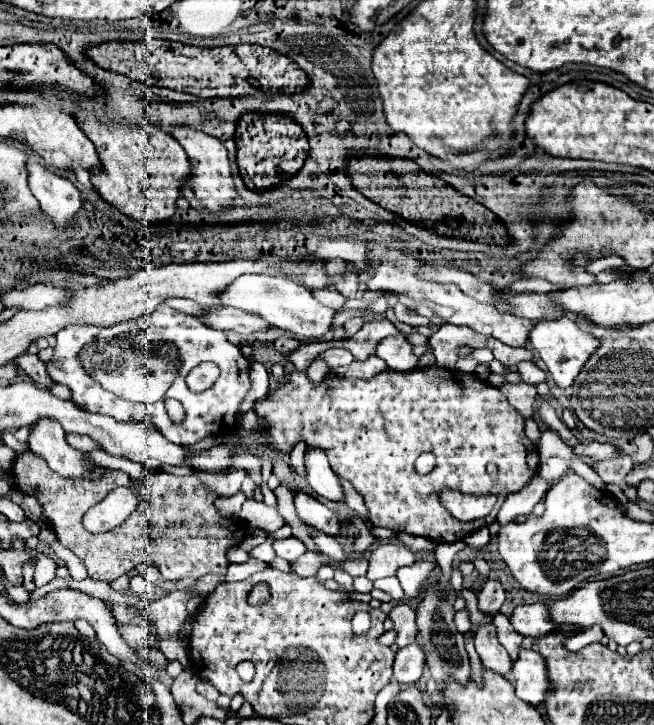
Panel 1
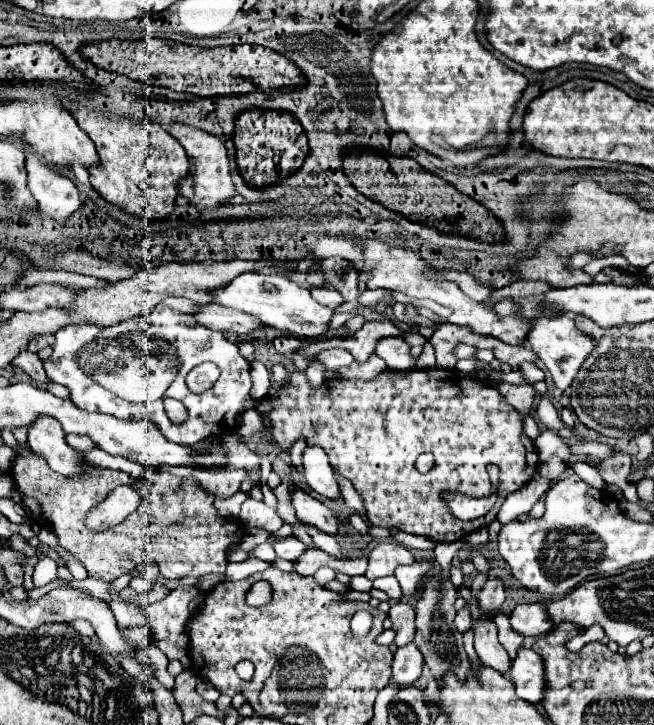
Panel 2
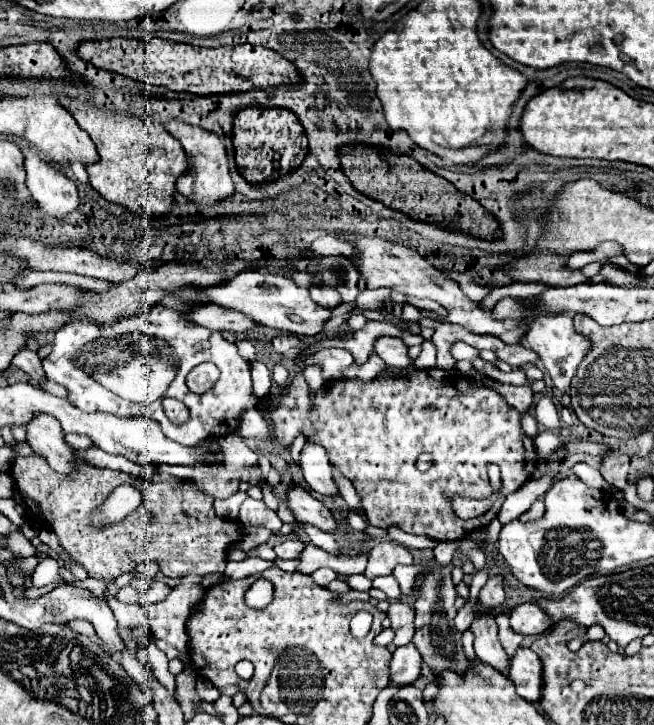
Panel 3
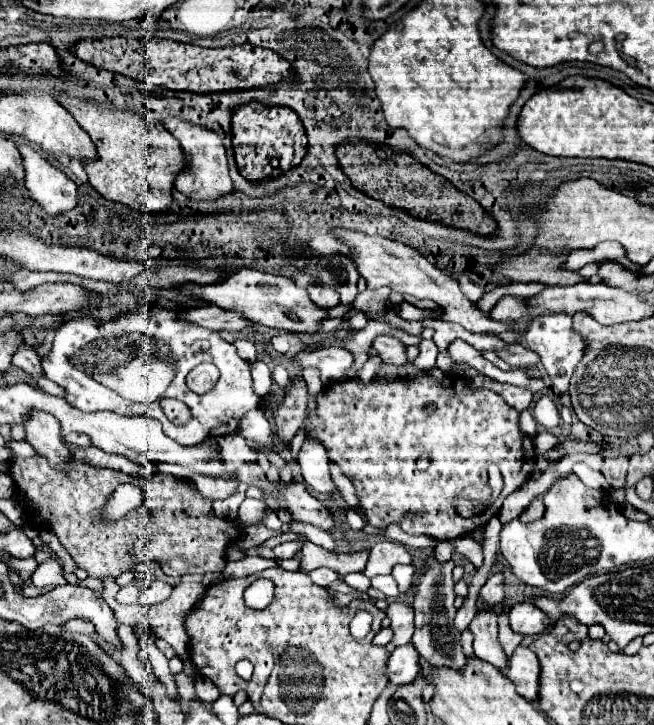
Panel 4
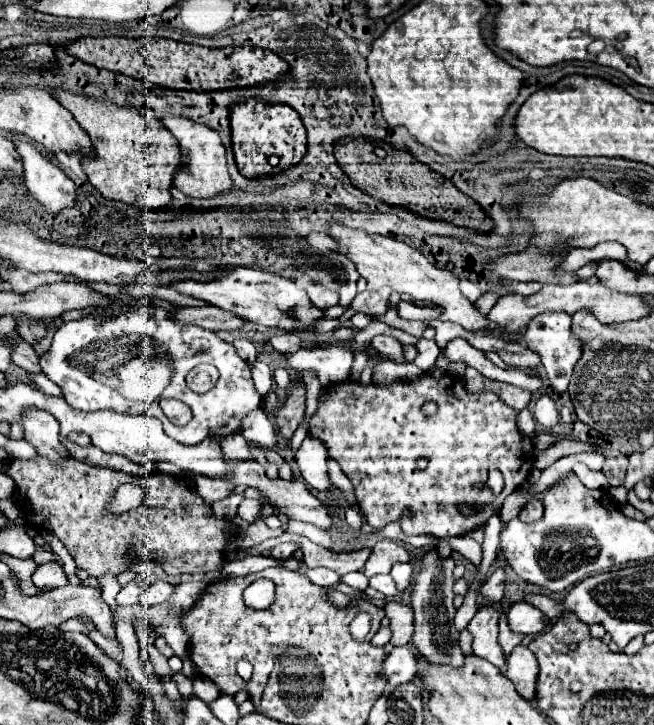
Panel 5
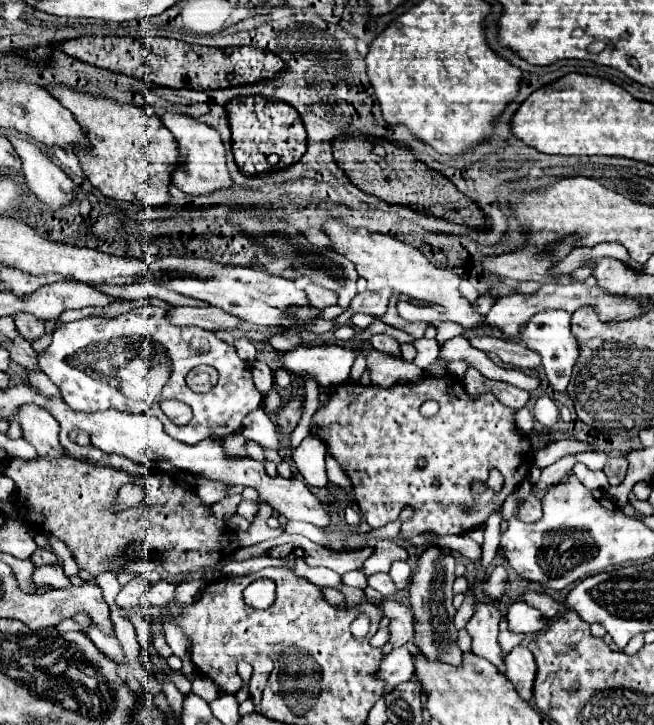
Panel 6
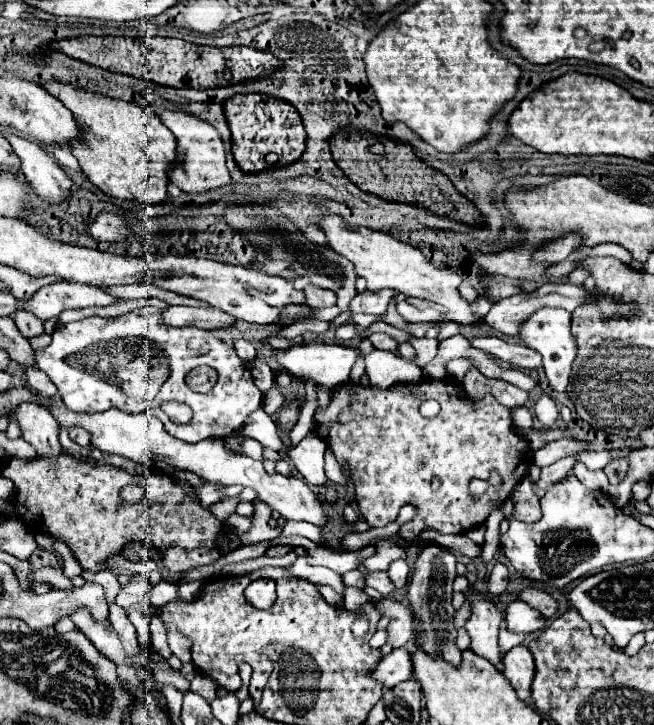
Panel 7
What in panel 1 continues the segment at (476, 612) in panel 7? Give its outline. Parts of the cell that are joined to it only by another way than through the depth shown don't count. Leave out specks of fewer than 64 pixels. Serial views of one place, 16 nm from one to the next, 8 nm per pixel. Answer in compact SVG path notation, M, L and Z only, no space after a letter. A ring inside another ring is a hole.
M484 624L478 628L478 632L474 636L474 646L476 646L476 652L480 654L482 666L486 670L492 670L500 676L508 676L514 662L510 660L504 646L496 640L496 632L494 632L492 624Z

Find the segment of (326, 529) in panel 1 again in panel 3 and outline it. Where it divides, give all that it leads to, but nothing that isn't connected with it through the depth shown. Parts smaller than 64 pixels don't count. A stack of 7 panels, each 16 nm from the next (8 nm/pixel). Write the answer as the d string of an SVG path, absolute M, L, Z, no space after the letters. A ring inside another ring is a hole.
M292 484L288 488L288 502L296 514L296 520L302 524L312 524L324 532L336 532L336 518L320 500L310 496L302 486Z

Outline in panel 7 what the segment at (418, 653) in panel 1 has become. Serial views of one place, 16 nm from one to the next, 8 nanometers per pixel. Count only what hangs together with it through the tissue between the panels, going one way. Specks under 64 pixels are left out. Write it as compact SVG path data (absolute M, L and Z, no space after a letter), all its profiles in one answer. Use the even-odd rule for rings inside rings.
M402 646L402 648L394 648L390 654L386 654L380 664L376 666L376 670L372 672L374 680L382 682L386 688L394 688L396 684L410 680L414 672L412 666L412 652L410 646Z

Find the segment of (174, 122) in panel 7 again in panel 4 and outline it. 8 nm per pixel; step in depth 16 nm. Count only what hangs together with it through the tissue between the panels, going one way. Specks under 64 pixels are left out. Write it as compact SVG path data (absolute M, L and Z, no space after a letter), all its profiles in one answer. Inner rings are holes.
M166 120L164 128L182 144L184 156L186 156L186 170L176 178L176 190L182 192L188 198L194 200L216 200L220 196L232 194L234 186L228 174L228 160L226 160L226 148L222 144L222 138L216 136L216 132L208 132L206 128L192 126L184 120Z

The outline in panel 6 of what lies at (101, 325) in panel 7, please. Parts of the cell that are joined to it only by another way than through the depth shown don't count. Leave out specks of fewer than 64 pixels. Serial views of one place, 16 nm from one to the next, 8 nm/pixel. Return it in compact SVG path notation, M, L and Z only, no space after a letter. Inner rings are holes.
M150 304L116 318L90 316L60 324L50 348L38 354L40 370L60 388L64 402L78 412L114 408L118 412L140 414L140 402L144 402L162 420L164 430L184 444L198 444L206 438L226 438L228 434L236 434L248 412L262 404L262 394L252 382L248 362L236 354L234 346L216 338L214 332L196 326L174 326L166 322L164 312L166 306L154 308ZM172 360L190 368L198 364L212 364L220 372L218 384L210 390L214 400L198 400L196 406L192 406L194 418L186 426L172 424L160 412L158 404L154 404L172 376Z

